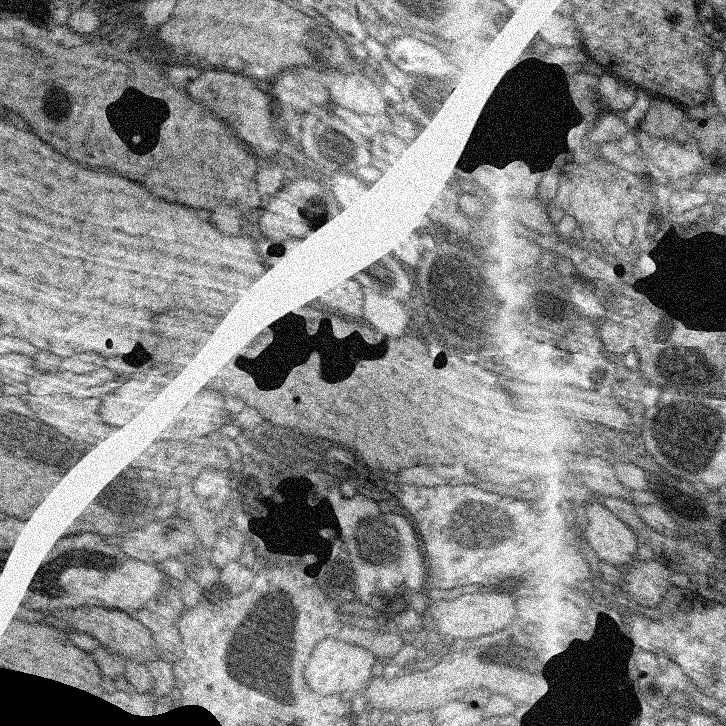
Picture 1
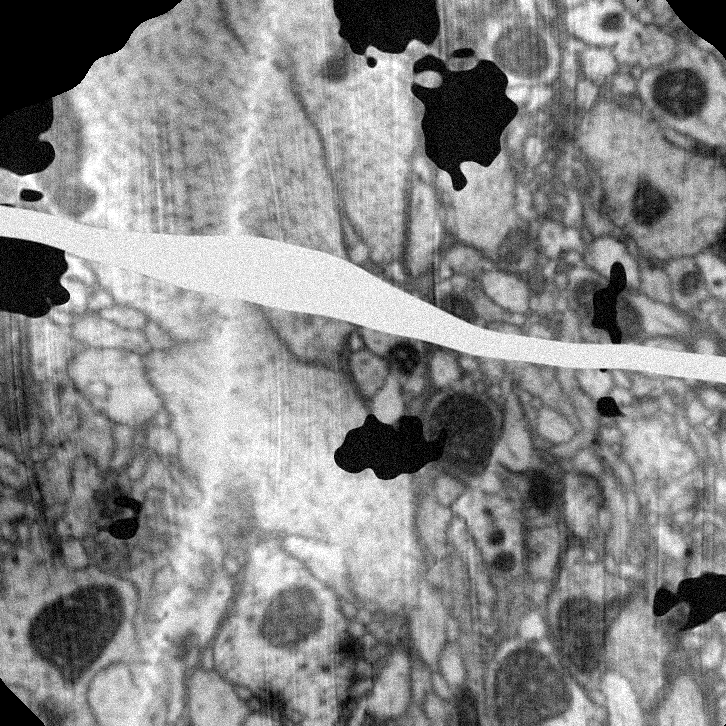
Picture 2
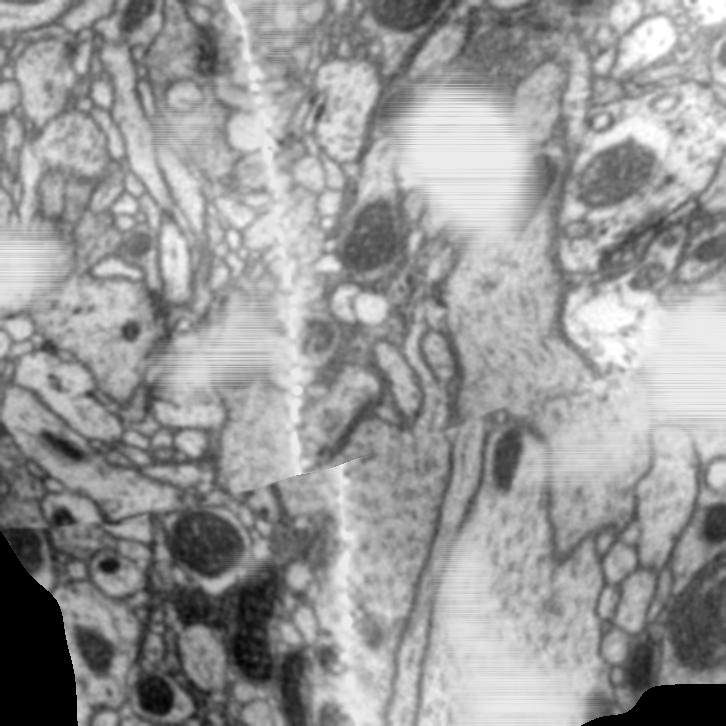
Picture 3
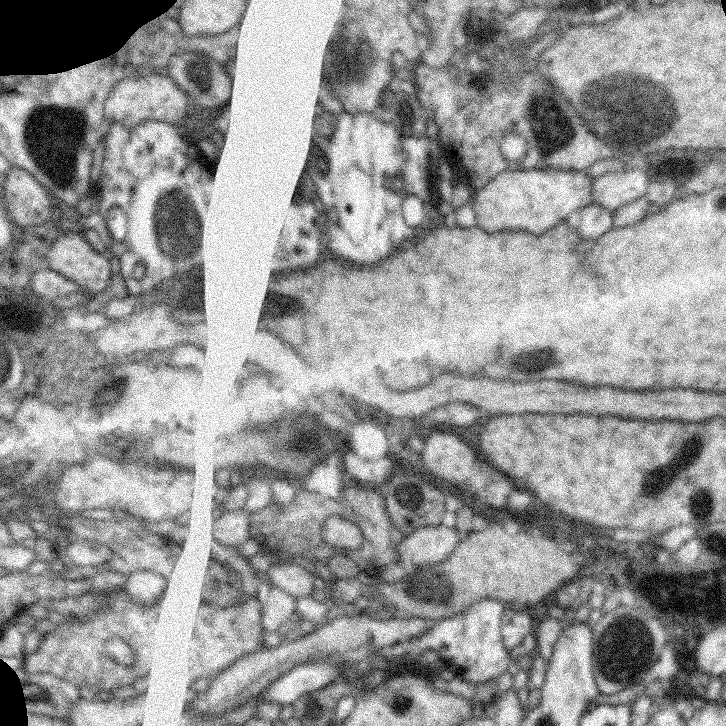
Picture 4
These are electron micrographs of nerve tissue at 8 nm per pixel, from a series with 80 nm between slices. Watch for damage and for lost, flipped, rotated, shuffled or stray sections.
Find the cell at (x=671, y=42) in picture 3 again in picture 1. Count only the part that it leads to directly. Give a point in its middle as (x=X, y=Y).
(x=613, y=541)

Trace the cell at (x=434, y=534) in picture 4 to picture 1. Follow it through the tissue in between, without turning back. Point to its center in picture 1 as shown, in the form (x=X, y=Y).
(x=358, y=94)

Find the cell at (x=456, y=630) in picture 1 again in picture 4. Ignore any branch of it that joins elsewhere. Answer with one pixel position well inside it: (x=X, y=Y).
(x=153, y=95)

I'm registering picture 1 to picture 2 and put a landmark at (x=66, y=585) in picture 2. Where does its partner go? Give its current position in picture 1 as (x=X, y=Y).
(x=236, y=611)

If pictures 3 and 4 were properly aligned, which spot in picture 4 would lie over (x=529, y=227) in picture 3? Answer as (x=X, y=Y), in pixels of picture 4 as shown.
(x=280, y=295)

